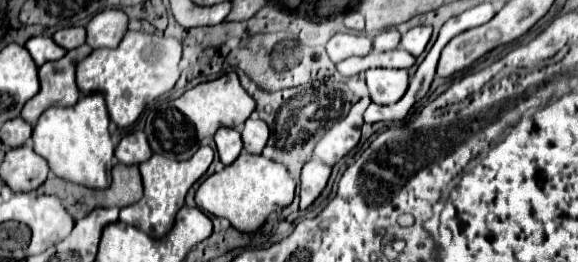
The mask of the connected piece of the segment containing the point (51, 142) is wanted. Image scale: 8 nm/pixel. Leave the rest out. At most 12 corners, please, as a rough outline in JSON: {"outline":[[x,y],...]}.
{"outline":[[104,97],[50,107],[32,147],[56,177],[106,189],[114,165]]}

